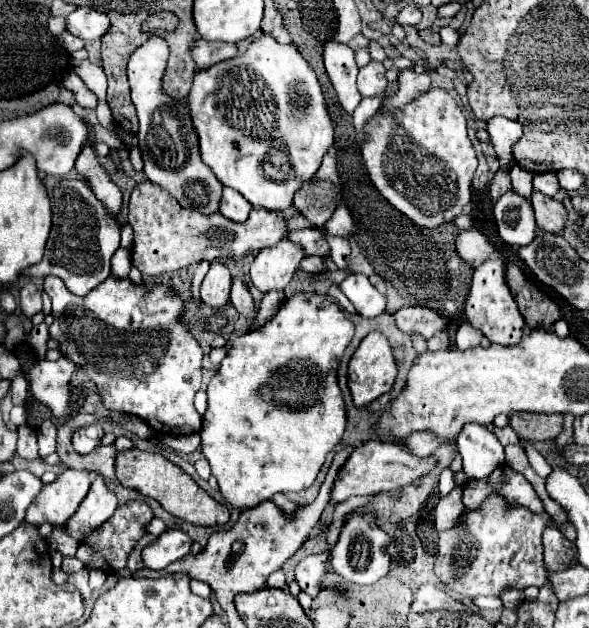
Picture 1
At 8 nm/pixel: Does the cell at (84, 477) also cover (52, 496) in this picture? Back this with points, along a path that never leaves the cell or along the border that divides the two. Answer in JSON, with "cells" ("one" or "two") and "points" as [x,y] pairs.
{"cells":"one","points":[[55,499]]}

